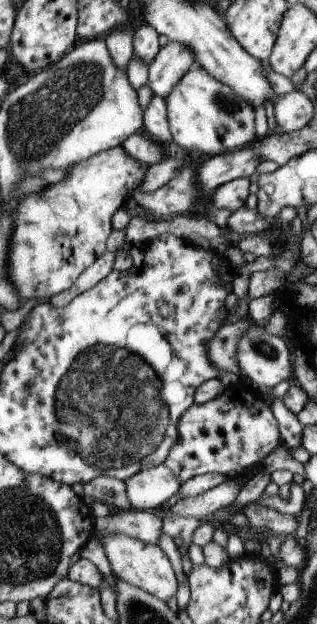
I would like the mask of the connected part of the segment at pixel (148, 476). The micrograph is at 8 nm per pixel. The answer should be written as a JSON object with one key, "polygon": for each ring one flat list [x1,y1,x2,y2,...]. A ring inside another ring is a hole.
{"polygon":[[165,465,143,469,124,483,131,508,140,511,153,511,165,505,181,486,179,478]]}

